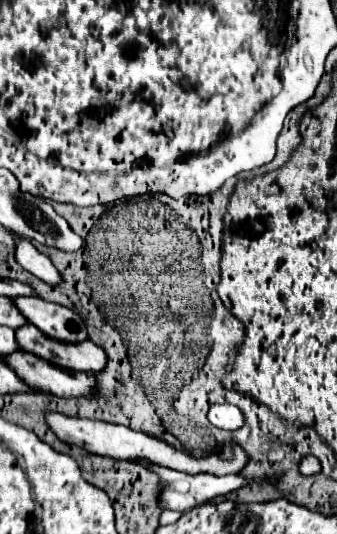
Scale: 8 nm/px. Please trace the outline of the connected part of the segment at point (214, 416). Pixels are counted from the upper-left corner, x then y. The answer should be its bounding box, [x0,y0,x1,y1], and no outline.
[208,404,244,430]

